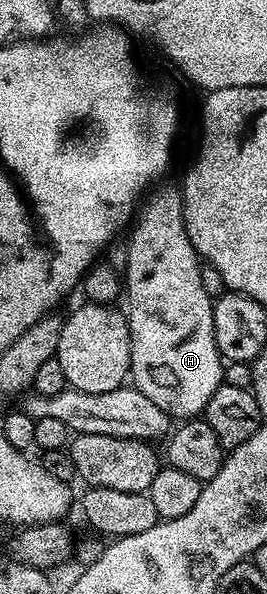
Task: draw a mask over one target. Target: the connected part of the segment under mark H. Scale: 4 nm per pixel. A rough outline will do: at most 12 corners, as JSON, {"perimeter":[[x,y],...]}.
{"perimeter":[[180,192],[140,210],[132,384],[173,419],[223,384]]}

